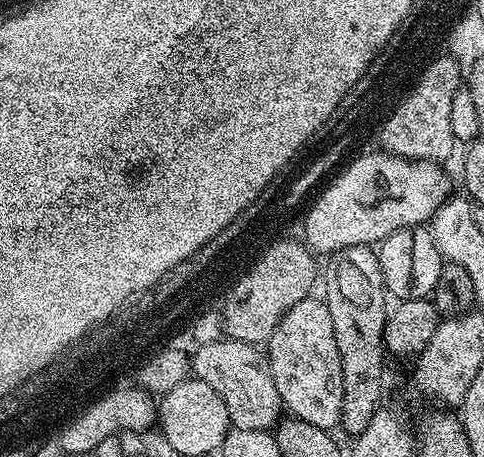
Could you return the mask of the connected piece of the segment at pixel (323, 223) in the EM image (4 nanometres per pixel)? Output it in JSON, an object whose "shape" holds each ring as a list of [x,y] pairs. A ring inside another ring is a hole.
{"shape":[[[380,158],[362,159],[328,191],[323,202],[317,204],[308,223],[308,236],[316,247],[341,247],[347,243],[352,246],[379,245],[385,237],[403,227],[418,227],[427,224],[441,205],[450,197],[448,175],[441,164],[426,159],[403,160]]]}

